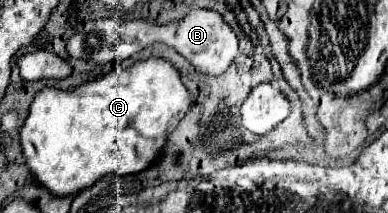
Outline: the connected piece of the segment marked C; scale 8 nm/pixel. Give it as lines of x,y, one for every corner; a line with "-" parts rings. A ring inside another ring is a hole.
148,58
124,70
116,66
110,74
74,90
40,90
30,106
28,118
20,126
22,154
26,158
26,166
42,186
56,196
74,196
110,172
136,174
146,170
156,160
168,140
168,134
178,126
188,108
190,92
170,62

